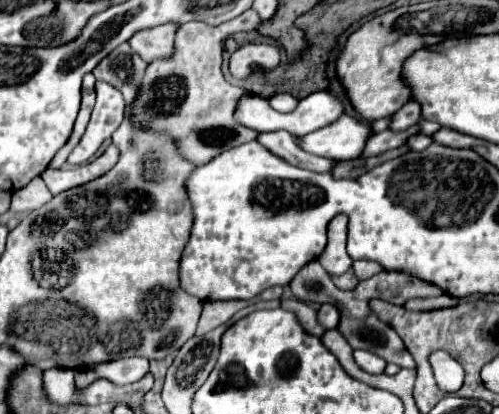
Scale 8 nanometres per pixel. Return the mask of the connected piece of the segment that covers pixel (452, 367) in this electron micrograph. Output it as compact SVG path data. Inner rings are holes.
M434 351L434 357L430 357L430 363L434 365L437 384L446 393L455 393L464 383L464 369L462 365L448 353L448 351Z

